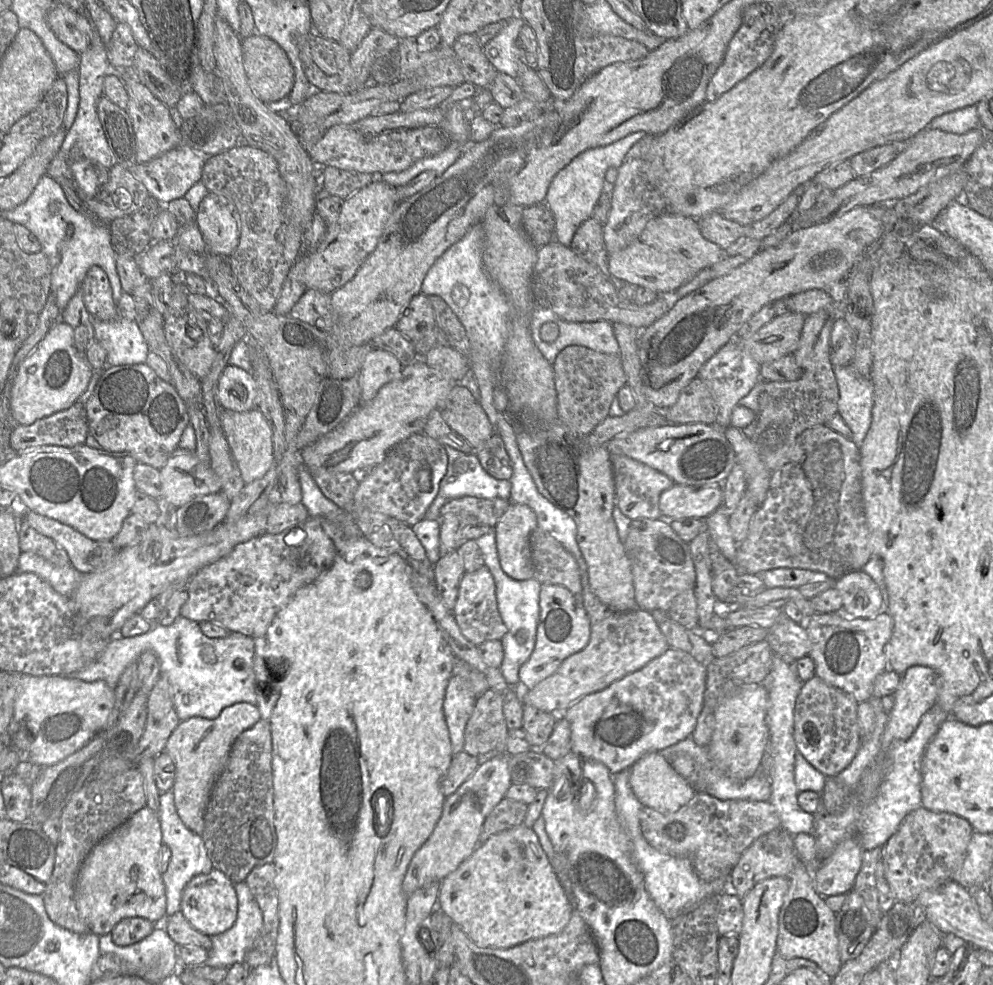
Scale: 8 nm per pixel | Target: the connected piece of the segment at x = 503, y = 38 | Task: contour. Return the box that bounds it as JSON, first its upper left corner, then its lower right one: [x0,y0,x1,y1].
[483,15,526,76]

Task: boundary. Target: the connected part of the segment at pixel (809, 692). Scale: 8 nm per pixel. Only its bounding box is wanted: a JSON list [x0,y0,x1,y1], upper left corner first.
[793,675,861,778]

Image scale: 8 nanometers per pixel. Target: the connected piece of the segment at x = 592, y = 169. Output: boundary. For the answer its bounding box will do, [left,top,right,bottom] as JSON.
[544,131,647,247]

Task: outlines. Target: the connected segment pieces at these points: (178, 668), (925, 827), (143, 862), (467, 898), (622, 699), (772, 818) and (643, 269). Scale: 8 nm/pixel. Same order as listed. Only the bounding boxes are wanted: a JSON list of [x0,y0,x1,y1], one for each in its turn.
[[69,615,257,720],[882,807,974,903],[75,806,168,936],[438,825,574,949],[558,648,707,776],[639,793,781,882],[608,212,725,294]]

